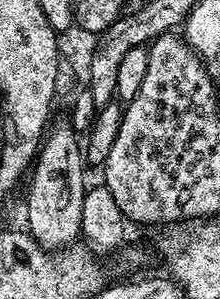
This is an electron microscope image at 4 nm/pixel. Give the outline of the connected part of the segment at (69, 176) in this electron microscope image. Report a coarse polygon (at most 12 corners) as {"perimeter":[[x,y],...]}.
{"perimeter":[[47,129],[30,169],[26,228],[45,250],[81,239],[86,152]]}

